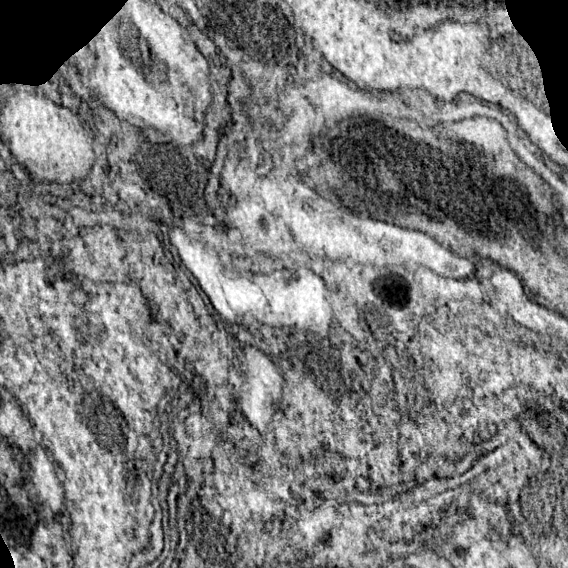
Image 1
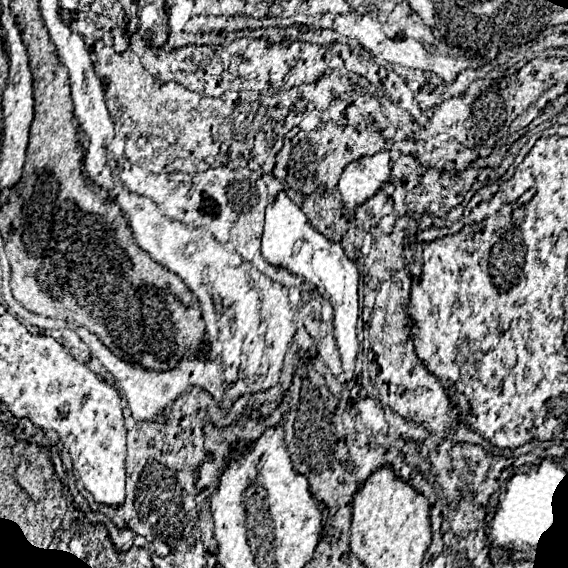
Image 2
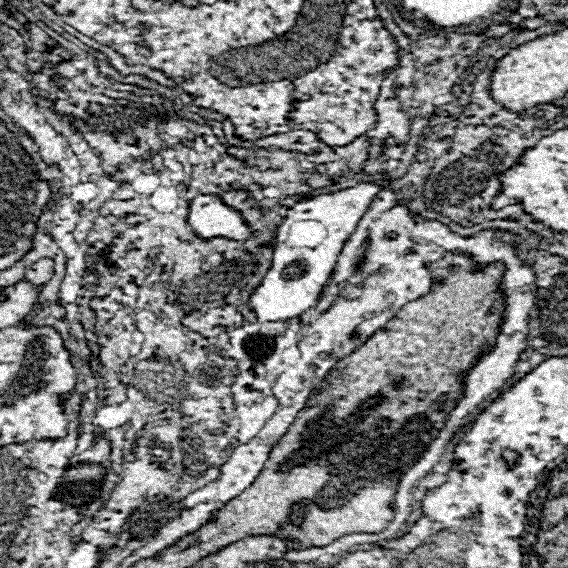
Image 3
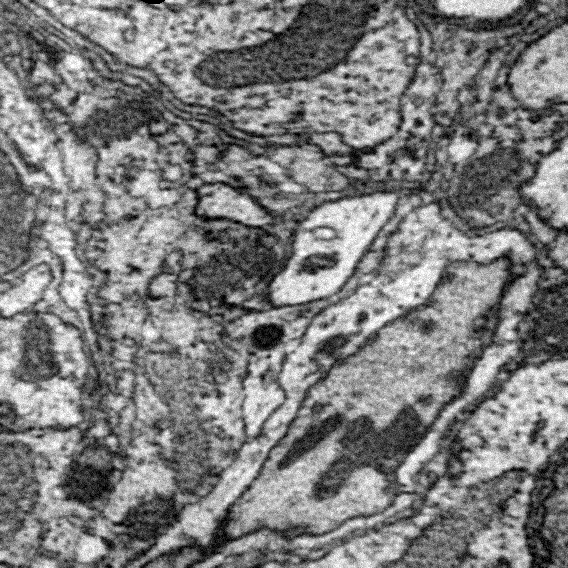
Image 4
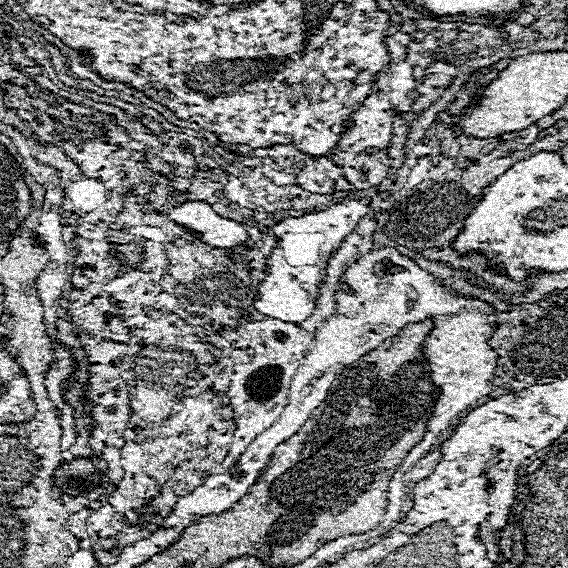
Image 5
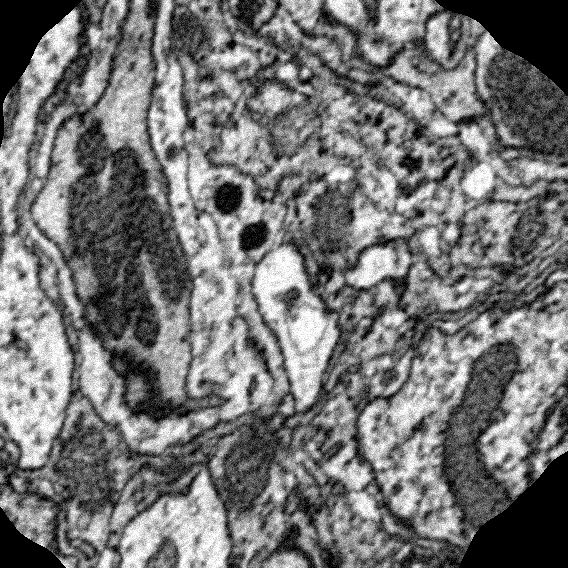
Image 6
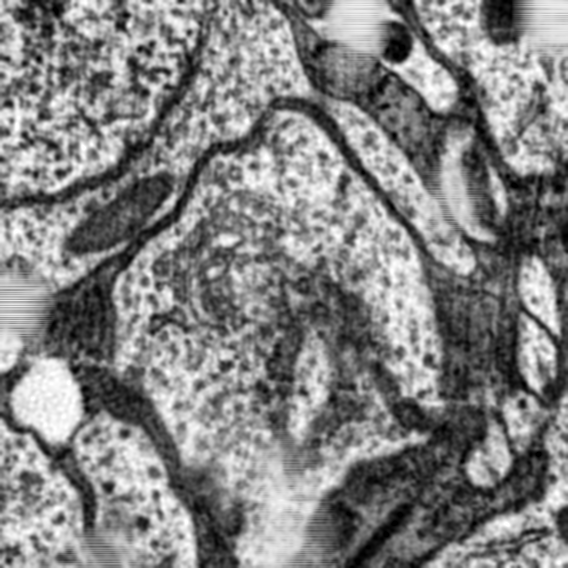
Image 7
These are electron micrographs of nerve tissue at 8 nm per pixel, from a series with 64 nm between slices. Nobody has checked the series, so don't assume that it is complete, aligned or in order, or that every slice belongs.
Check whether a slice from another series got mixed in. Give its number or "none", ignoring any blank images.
7

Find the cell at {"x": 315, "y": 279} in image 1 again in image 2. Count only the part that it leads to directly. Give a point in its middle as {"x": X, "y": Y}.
{"x": 285, "y": 238}

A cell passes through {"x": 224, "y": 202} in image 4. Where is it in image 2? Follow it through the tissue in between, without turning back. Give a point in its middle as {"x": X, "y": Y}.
{"x": 359, "y": 181}

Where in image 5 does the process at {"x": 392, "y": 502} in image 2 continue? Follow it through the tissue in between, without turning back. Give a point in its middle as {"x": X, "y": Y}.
{"x": 531, "y": 88}

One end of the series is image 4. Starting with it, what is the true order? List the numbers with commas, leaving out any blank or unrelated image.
4, 3, 6, 5, 1, 2

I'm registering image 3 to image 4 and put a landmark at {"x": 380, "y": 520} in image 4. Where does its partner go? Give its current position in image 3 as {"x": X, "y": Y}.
{"x": 384, "y": 535}

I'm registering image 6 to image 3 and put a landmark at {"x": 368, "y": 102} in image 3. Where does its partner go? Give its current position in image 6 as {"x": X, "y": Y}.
{"x": 372, "y": 473}

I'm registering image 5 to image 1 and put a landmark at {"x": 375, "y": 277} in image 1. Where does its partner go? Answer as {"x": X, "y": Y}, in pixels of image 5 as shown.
{"x": 280, "y": 373}

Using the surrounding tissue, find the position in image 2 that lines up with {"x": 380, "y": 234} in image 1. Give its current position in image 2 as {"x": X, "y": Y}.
{"x": 188, "y": 266}

